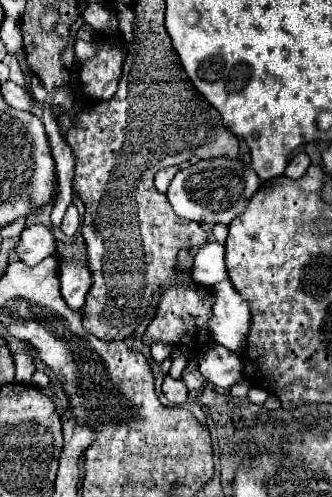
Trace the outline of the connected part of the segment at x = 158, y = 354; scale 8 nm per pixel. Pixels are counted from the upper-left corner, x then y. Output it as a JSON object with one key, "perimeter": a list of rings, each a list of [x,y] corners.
{"perimeter":[[[154,342],[154,346],[152,346],[152,358],[154,358],[158,364],[162,364],[162,360],[164,360],[164,358],[168,358],[168,356],[172,354],[172,350],[174,350],[174,348],[176,348],[174,344]]]}

